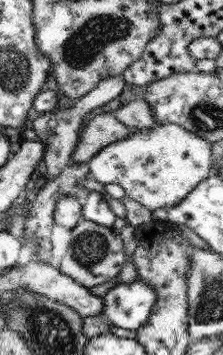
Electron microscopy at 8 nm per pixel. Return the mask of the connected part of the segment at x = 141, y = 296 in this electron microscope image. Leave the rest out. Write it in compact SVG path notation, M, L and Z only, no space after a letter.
M145 280L117 284L103 297L103 316L110 324L123 329L143 327L157 303L157 290Z

